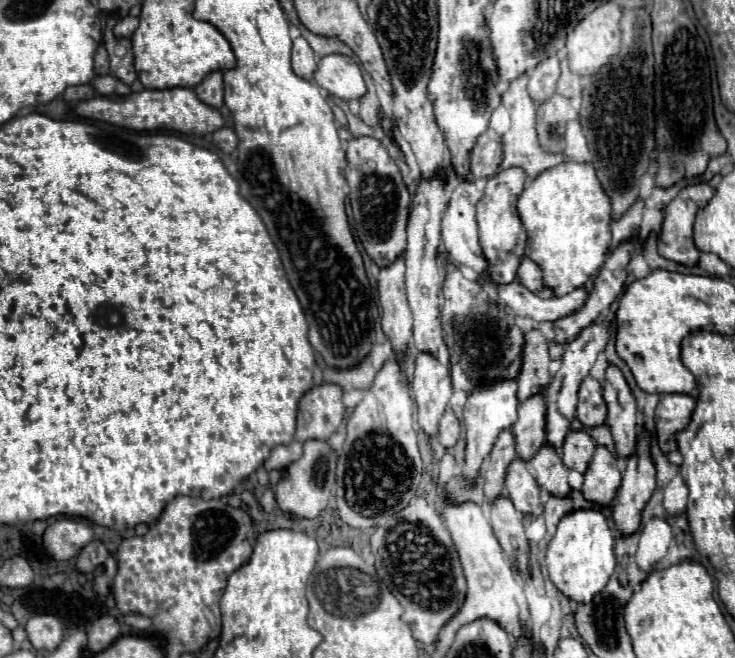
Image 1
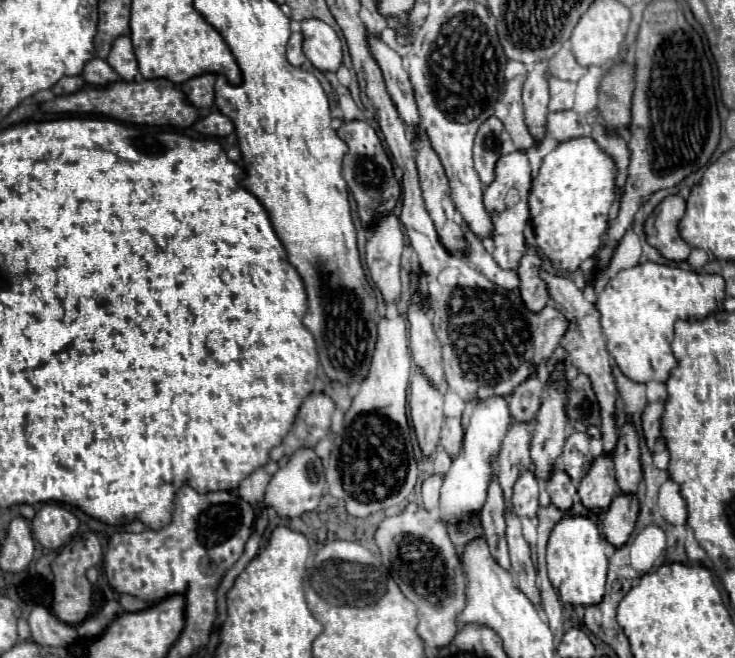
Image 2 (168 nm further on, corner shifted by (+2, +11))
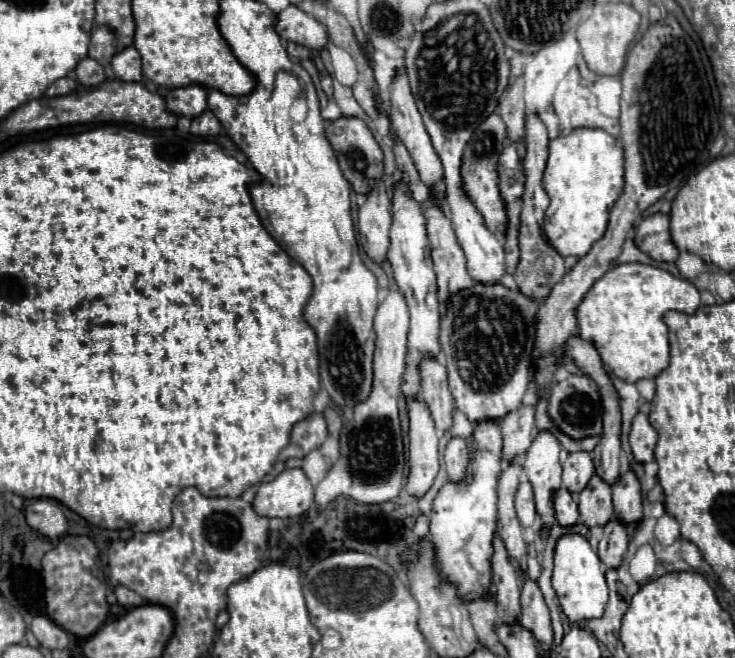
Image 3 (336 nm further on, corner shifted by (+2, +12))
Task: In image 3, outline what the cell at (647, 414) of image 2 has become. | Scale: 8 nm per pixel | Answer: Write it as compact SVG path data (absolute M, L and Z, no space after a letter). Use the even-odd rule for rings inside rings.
M637 414L633 418L633 426L629 432L629 446L633 452L633 458L641 464L653 460L653 448L657 444L657 432L649 424L645 414Z

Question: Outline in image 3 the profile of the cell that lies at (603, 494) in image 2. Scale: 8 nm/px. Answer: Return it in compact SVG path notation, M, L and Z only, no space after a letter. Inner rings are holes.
M593 476L579 494L579 520L587 526L605 526L613 518L611 488L599 476Z

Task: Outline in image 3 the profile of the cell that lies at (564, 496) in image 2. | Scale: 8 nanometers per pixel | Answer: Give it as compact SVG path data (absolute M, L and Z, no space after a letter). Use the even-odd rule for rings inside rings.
M561 488L557 494L555 494L555 500L553 500L553 506L555 506L555 518L559 522L559 526L563 528L571 528L579 522L579 510L577 510L577 498L567 492L565 488Z

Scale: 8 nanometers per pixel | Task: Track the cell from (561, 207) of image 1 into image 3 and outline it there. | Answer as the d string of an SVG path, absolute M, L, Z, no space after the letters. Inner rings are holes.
M577 128L549 140L549 158L543 174L543 188L551 198L547 208L545 234L561 256L585 256L605 234L609 210L623 194L623 148L599 128Z

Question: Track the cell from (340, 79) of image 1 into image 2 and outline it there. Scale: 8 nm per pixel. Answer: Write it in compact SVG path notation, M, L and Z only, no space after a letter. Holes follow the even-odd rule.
M301 21L303 53L321 73L335 73L343 65L343 47L339 35L323 21Z

